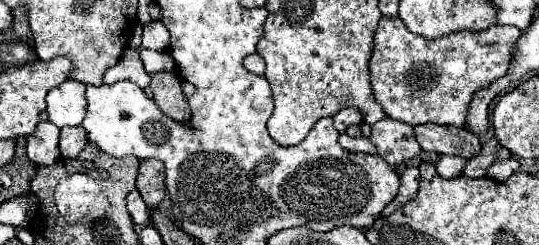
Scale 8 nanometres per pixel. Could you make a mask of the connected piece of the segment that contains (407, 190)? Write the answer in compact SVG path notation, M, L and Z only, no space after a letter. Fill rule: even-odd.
M407 166L401 174L401 185L397 198L385 206L383 212L393 214L397 208L401 208L405 202L409 202L411 198L415 198L417 190L419 190L420 173L415 166Z

